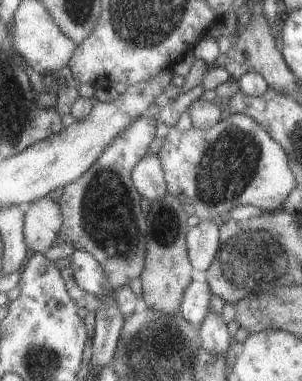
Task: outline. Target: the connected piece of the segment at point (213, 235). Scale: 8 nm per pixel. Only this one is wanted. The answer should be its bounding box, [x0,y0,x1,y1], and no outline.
[188,223,222,271]

